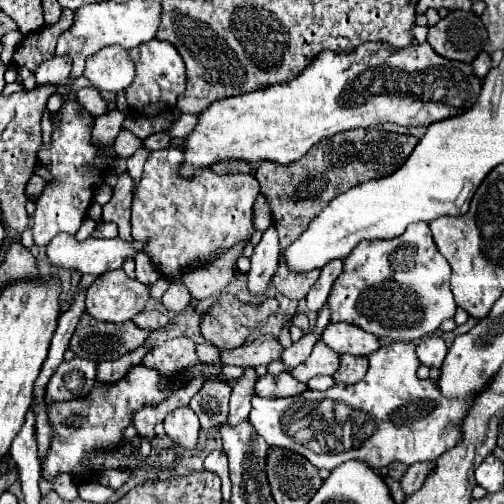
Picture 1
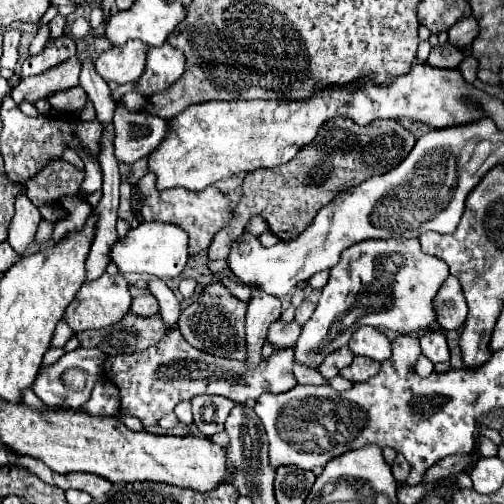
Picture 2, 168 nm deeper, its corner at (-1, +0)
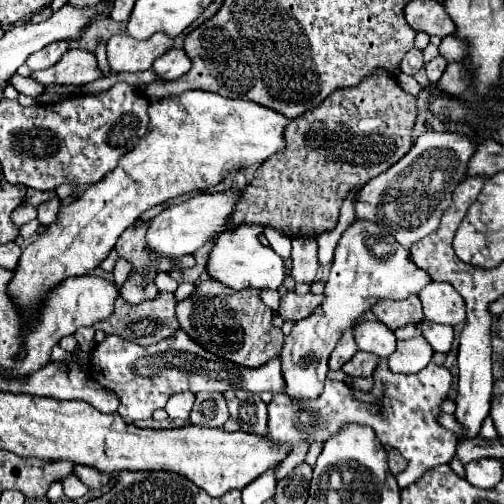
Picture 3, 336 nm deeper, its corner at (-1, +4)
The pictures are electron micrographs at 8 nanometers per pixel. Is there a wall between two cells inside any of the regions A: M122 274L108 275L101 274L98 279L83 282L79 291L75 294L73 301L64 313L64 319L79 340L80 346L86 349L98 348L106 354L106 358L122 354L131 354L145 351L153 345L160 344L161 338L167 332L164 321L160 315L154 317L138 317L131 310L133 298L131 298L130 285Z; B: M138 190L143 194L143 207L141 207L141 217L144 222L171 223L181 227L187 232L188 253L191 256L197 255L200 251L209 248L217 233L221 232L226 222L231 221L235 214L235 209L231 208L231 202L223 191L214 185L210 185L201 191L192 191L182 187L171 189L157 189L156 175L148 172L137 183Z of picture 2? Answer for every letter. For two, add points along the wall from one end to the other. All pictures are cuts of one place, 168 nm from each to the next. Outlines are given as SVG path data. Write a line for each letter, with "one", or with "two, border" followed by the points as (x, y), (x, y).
A: two, border (130, 312), (127, 312), (117, 322), (112, 324), (100, 328), (80, 330), (74, 333)
B: one

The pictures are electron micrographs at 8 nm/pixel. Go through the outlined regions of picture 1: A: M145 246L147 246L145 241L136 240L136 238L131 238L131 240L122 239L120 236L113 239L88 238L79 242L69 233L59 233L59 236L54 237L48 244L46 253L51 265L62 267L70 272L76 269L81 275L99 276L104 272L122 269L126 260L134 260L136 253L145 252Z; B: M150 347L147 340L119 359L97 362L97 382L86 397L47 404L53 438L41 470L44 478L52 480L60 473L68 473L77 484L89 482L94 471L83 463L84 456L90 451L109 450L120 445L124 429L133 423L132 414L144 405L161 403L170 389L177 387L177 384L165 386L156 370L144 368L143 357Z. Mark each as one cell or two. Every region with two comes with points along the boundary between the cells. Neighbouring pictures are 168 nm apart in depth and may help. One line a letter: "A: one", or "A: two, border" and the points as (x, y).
A: one
B: two, border (141, 363), (134, 364), (121, 378), (113, 383), (97, 382)

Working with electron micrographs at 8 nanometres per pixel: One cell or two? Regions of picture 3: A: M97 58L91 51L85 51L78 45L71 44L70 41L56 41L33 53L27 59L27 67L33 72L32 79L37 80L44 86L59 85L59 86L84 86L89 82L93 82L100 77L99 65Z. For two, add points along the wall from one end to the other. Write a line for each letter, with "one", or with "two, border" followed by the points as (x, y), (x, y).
A: two, border (71, 45), (51, 66), (33, 72)

